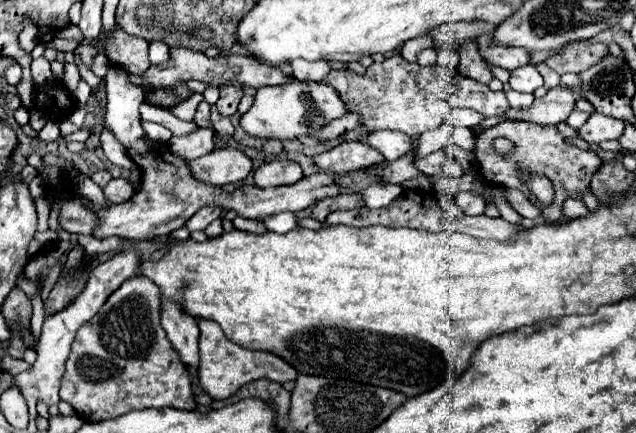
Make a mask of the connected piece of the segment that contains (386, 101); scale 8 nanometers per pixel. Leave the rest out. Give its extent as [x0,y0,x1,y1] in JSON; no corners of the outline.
[325,54,509,136]

